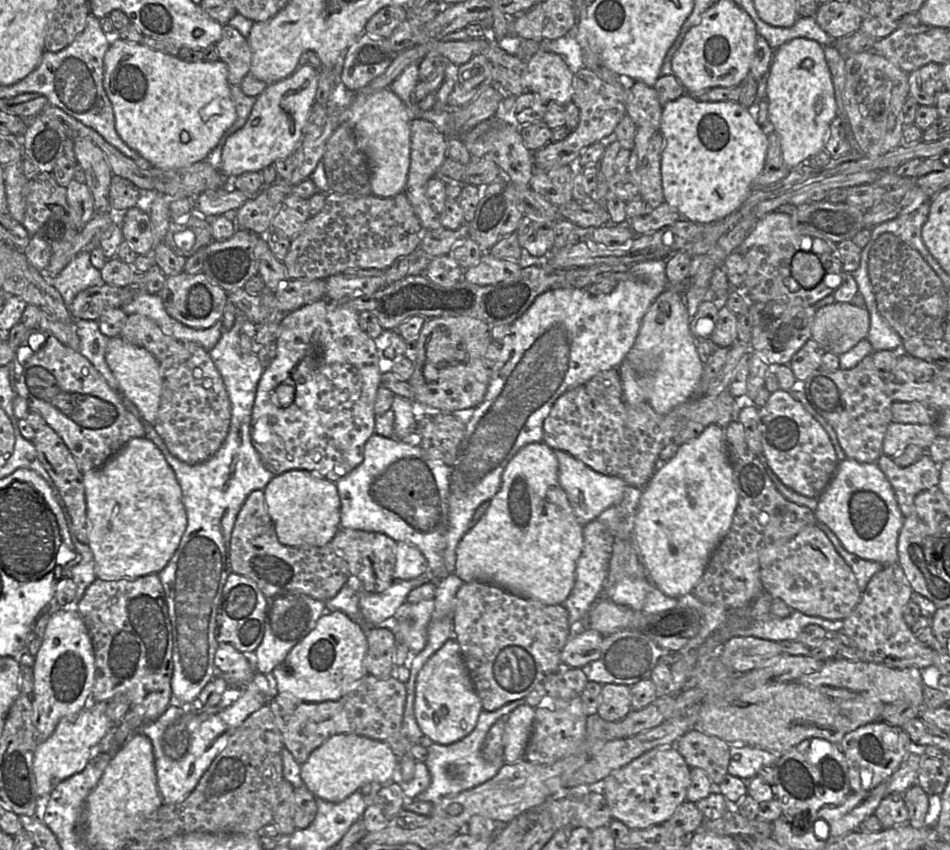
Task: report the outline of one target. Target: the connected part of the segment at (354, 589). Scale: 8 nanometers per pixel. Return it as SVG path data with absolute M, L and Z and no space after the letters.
M356 578L348 579L348 582L331 599L325 602L328 611L342 611L354 622L356 622L365 632L371 627L364 619L359 606L358 590L362 588L361 583Z

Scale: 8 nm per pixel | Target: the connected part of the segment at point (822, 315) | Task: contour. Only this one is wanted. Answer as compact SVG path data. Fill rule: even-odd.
M835 302L816 310L812 339L826 352L842 355L867 337L870 315L865 307Z

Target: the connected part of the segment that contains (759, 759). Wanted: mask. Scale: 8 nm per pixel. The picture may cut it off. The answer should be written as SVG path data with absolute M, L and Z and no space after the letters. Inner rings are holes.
M747 744L731 745L728 774L748 782L764 766L775 766L779 755Z

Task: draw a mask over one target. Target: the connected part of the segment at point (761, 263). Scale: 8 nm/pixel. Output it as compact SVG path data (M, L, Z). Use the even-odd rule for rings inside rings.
M778 210L758 220L756 226L737 247L736 251L747 264L744 293L749 303L775 301L779 304L814 306L841 284L843 272L837 244L826 237L814 237L802 232L789 214ZM797 251L812 252L818 256L825 270L821 282L813 288L802 287L791 274L791 262Z

